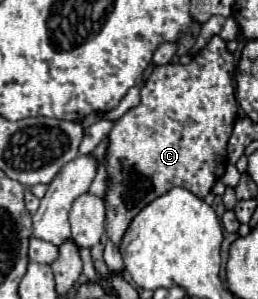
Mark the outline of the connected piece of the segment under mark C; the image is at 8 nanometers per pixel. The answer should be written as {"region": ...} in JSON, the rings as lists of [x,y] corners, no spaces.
{"region":[[[218,35],[192,57],[188,65],[164,65],[156,67],[142,87],[142,101],[138,107],[124,113],[114,123],[110,131],[110,145],[108,145],[108,175],[110,185],[104,197],[106,203],[106,233],[112,245],[118,249],[126,229],[130,227],[132,219],[156,197],[168,193],[172,187],[184,187],[196,197],[204,199],[212,185],[220,175],[226,171],[226,145],[232,135],[232,127],[236,123],[238,107],[234,99],[234,57],[226,51],[226,41]]]}

